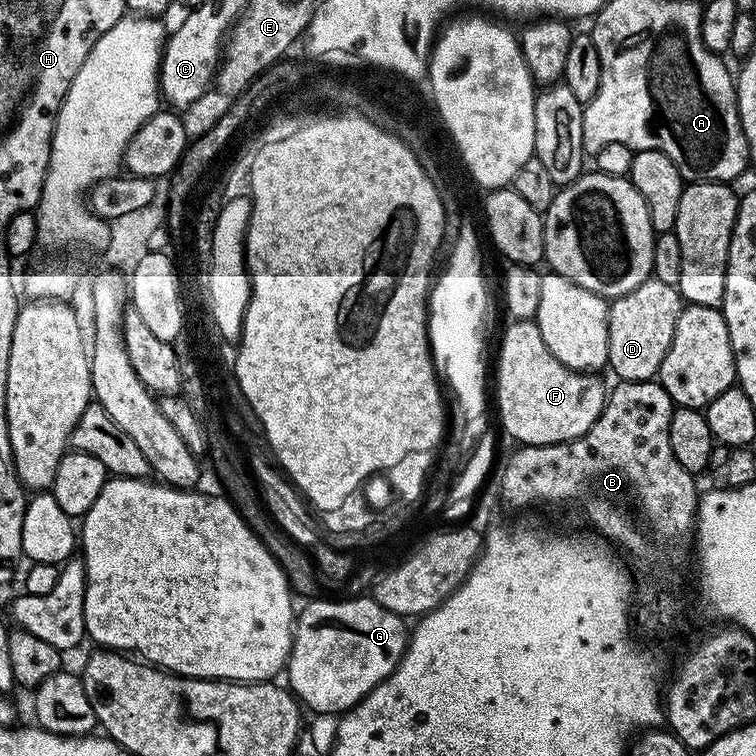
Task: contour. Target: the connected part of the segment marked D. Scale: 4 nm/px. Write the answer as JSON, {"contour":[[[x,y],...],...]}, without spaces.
{"contour":[[[650,278],[630,294],[622,294],[608,305],[608,363],[620,380],[651,380],[659,373],[662,358],[674,342],[674,326],[682,307],[680,289],[675,284]]]}

